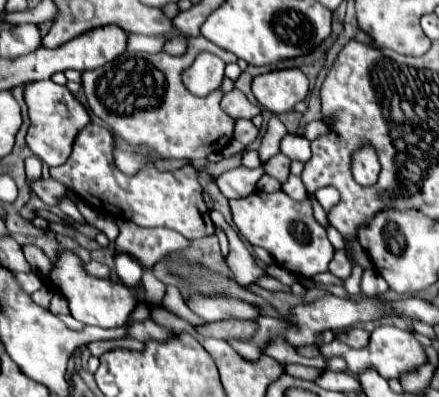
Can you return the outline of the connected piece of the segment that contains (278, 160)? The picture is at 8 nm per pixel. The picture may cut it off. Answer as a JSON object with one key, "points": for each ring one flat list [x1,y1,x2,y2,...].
{"points":[[278,153,278,155,274,155,272,159,268,159,268,161,262,165,262,169,264,169,268,175,272,175,274,179,278,179,280,183,284,183,284,181,288,179,288,175,290,175,290,159,288,159,286,155]]}

